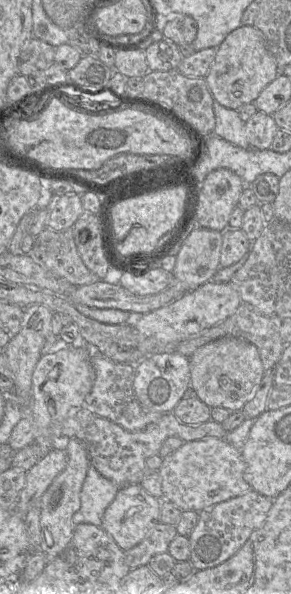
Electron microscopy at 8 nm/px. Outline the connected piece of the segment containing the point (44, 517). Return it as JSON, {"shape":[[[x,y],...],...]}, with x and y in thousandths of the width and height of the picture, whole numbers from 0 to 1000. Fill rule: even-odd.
{"shape":[[[210,734],[182,746],[182,754],[223,756],[230,783],[137,838],[137,931],[151,934],[162,948],[199,938],[247,909],[254,896],[247,872],[275,857],[275,830],[313,783],[302,758],[282,736]]]}

